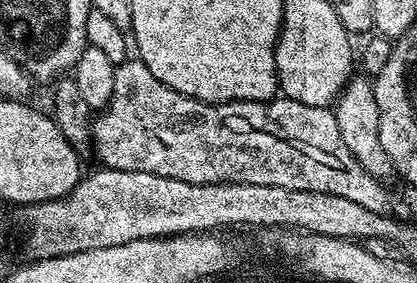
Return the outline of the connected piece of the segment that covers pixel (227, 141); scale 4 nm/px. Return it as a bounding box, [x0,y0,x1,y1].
[91,58,349,195]

